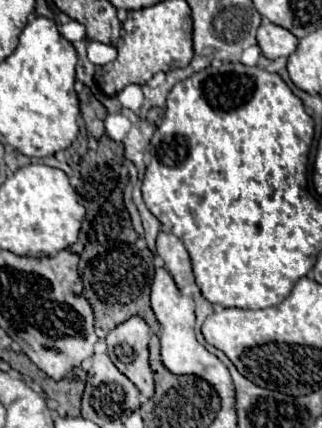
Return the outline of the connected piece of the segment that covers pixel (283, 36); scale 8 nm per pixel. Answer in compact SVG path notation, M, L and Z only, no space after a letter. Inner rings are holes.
M263 19L257 31L257 43L267 59L279 59L279 57L289 57L297 49L299 39L281 25Z

